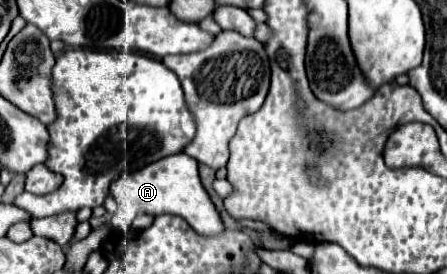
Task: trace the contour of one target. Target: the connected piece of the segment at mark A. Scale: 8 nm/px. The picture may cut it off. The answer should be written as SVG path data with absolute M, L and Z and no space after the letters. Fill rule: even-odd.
M183 152L173 154L169 158L161 158L133 174L123 174L121 178L117 178L117 184L111 186L111 194L115 196L115 200L119 204L133 210L133 212L129 212L131 216L175 214L175 216L181 216L183 220L187 220L187 224L201 236L217 236L217 234L225 232L223 218L221 218L219 210L215 208L211 196L207 194L207 190L201 184L197 160L189 158Z

